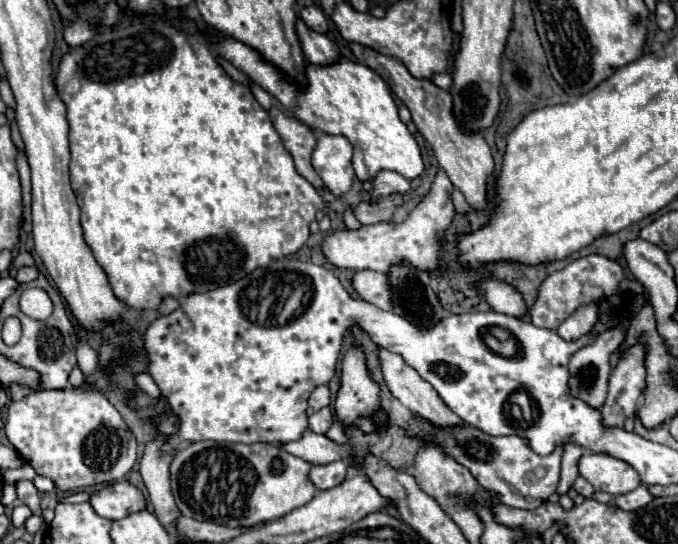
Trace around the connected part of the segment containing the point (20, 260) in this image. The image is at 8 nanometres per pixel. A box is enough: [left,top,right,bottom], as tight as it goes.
[9,252,33,278]

